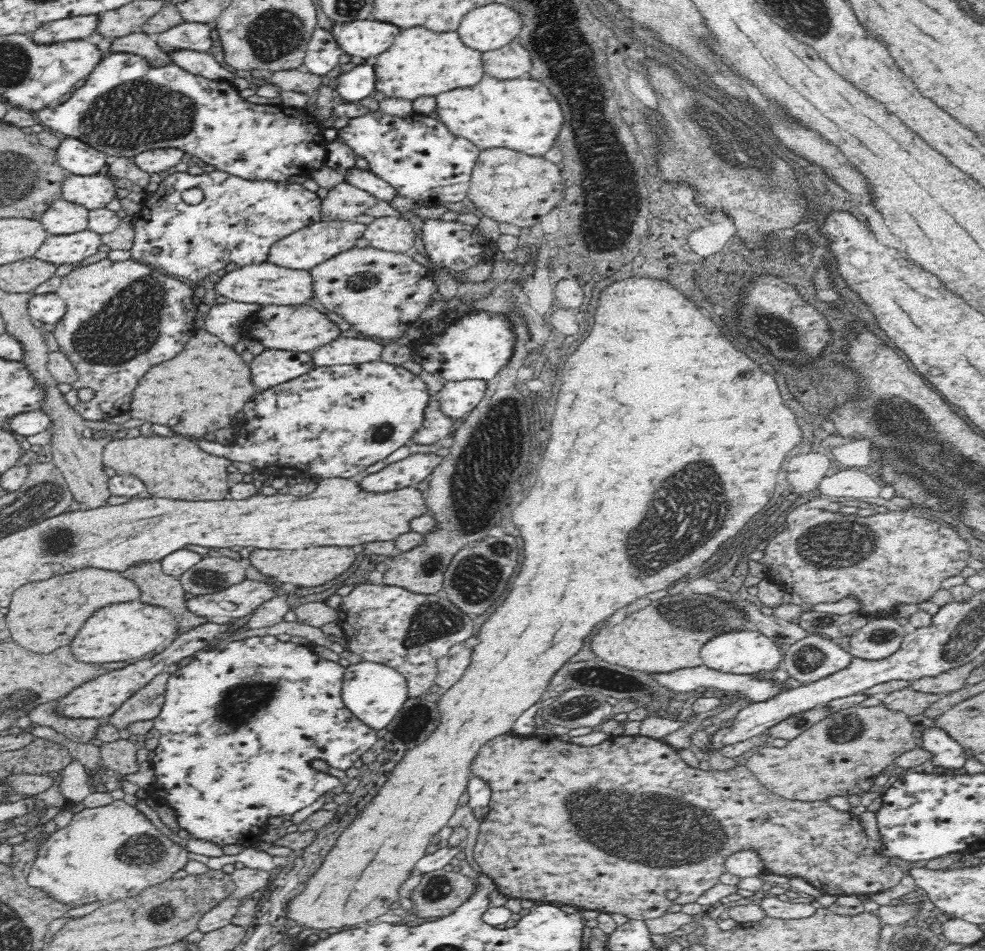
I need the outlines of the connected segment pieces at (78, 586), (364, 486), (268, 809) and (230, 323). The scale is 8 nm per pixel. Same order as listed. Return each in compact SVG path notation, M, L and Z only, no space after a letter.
M88 568L84 572L72 572L68 576L56 576L40 584L26 584L12 596L10 614L6 616L12 640L36 654L50 654L62 646L72 644L84 622L100 608L110 604L140 601L140 587L122 573L104 572Z
M433 453L408 456L386 466L380 472L364 476L359 482L360 490L372 494L384 494L400 488L415 487L416 484L428 480L442 460L442 457Z
M255 636L241 641L224 643L211 651L202 650L195 654L195 660L179 667L170 676L166 686L166 702L160 714L154 718L153 728L159 732L160 739L151 768L155 772L156 782L147 791L153 798L166 798L167 803L176 812L179 826L189 832L190 837L204 838L218 843L221 848L225 844L240 844L243 847L252 847L264 832L265 824L270 818L278 818L284 814L294 814L306 806L316 802L322 794L336 788L340 779L312 768L312 760L324 760L338 770L348 770L356 766L360 756L372 748L376 742L376 731L360 722L345 706L341 697L342 683L344 682L345 667L338 661L330 661L316 655L312 647L297 645L294 642L283 642L275 636Z
M229 301L213 305L205 319L205 328L208 332L218 336L224 344L234 346L240 340L240 326L246 319L258 315L264 306L244 302Z

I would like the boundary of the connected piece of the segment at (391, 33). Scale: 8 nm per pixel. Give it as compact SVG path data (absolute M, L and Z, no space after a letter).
M368 18L346 24L335 23L331 32L342 52L366 59L389 50L400 30L392 24Z

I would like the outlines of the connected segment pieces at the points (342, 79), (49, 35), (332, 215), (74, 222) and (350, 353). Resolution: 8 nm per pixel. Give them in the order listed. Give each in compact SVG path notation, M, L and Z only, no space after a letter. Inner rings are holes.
M356 65L337 78L336 91L345 102L355 104L375 90L375 80L373 66Z
M82 16L82 18L64 18L44 24L28 37L38 45L64 43L68 40L80 40L94 32L97 25L96 16Z
M344 181L328 191L326 199L322 200L321 220L355 221L359 214L363 214L377 202L378 200L366 191Z
M61 198L50 204L39 221L49 235L74 234L88 229L89 210Z
M338 337L311 353L315 367L362 364L379 360L383 346L370 339Z

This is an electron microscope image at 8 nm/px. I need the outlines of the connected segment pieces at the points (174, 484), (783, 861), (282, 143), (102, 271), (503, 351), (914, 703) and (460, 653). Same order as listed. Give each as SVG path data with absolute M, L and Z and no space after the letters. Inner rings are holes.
M182 436L114 440L103 447L103 467L139 478L152 498L185 501L224 500L228 496L227 468L232 462L204 452Z
M511 733L502 734L482 746L476 762L472 764L472 772L474 772L472 775L486 780L492 789L488 814L481 820L476 843L472 848L473 857L496 885L496 889L508 899L539 901L544 904L556 902L575 908L581 907L588 911L598 911L601 914L618 913L626 915L630 920L637 919L643 922L666 915L668 908L674 903L680 905L696 903L704 892L719 884L720 876L727 872L725 868L727 856L742 850L755 852L762 860L764 872L788 879L806 878L808 884L830 896L870 896L886 892L899 886L905 877L900 862L885 854L882 838L868 836L858 816L850 811L832 808L832 805L825 800L810 802L788 800L777 795L766 788L741 760L727 770L703 770L693 767L685 763L672 746L640 734L611 737L596 746L593 744L578 746L570 741L544 735L520 740Z
M111 53L108 56L104 56L100 61L100 64L94 68L94 72L90 74L88 82L84 86L80 86L76 92L74 92L74 98L72 96L68 99L66 104L59 104L55 108L44 107L39 111L33 112L46 129L54 129L66 134L67 137L76 138L81 140L84 144L103 152L113 159L116 157L130 158L136 153L142 151L154 150L156 148L177 148L182 149L183 152L188 152L196 158L204 161L210 166L214 166L216 170L227 172L242 178L244 180L264 180L268 182L286 182L290 176L310 175L314 170L320 170L322 165L325 164L327 159L327 141L322 135L322 129L317 123L317 120L306 109L295 109L290 107L284 107L283 105L267 105L248 103L244 98L240 97L238 90L234 88L232 83L226 80L207 80L202 76L198 76L184 70L176 64L162 66L162 68L150 67L146 60L142 56L137 54L128 53Z
M106 258L74 269L62 277L61 281L56 293L63 298L66 312L55 322L53 333L59 344L58 350L67 356L77 372L77 380L71 384L72 390L65 394L65 398L85 420L104 421L106 418L129 413L132 390L148 372L148 368L174 358L192 338L196 330L194 316L197 311L197 301L193 297L194 287L185 280L168 277L158 268L149 267L134 259L114 262ZM84 388L96 391L94 398L88 402L77 396L77 391Z
M486 311L468 314L456 322L448 322L447 329L435 339L423 335L414 341L410 348L412 360L418 360L424 371L439 375L447 382L460 380L490 381L499 374L509 361L515 343L515 336L508 318L502 313Z
M908 687L890 692L882 703L888 710L902 712L908 716L916 716L916 714L924 712L932 702L936 702L942 697L942 694L924 694Z
M462 642L454 645L446 656L437 660L437 678L435 684L450 688L466 671L471 661L472 648L464 648Z

